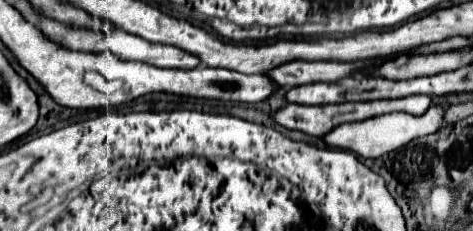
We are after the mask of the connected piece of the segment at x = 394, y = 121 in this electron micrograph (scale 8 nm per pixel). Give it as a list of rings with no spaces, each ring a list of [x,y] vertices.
[[[433,103],[423,115],[409,115],[409,113],[387,113],[387,115],[379,115],[379,117],[371,117],[365,121],[353,121],[353,123],[343,123],[335,129],[331,129],[323,141],[329,147],[339,147],[339,149],[347,149],[353,151],[365,159],[377,159],[383,157],[403,145],[407,145],[409,141],[423,137],[423,135],[431,135],[437,133],[441,129],[443,117],[445,117],[447,107]]]

